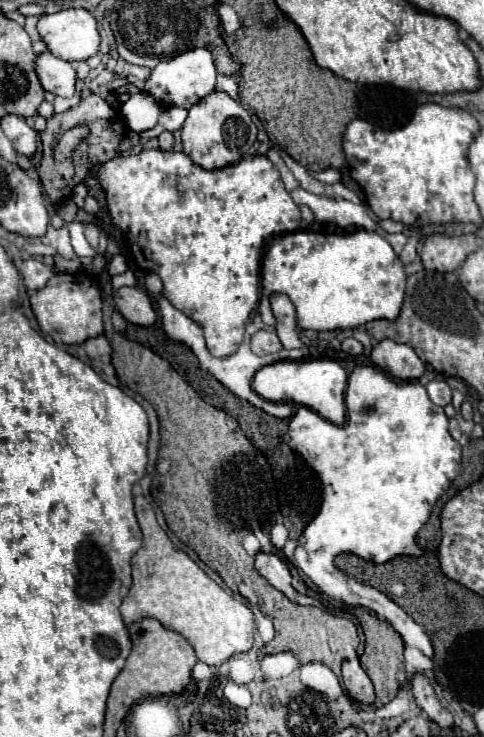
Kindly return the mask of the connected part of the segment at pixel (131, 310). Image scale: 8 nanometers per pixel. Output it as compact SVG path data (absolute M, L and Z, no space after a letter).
M123 286L115 292L113 300L115 300L115 308L131 324L151 326L157 318L155 310L153 310L153 304L151 304L151 298L149 298L147 290L143 290L143 288Z

